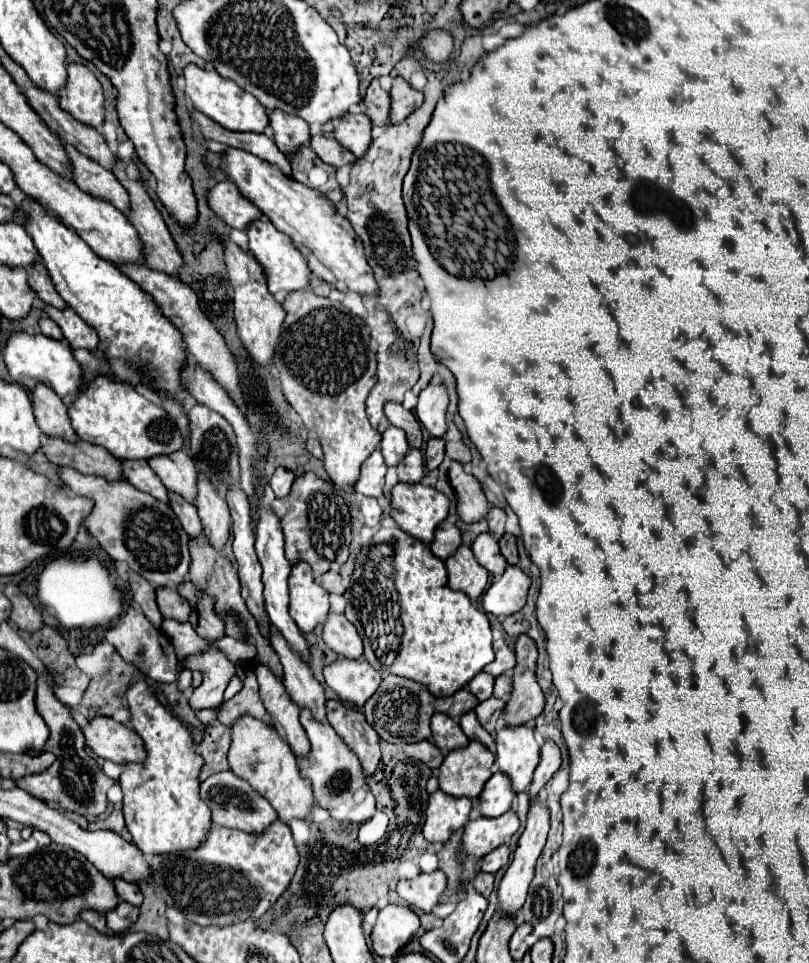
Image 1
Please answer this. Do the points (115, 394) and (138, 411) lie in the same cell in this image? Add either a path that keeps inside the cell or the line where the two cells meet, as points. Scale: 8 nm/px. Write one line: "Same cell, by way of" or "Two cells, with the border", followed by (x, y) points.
Same cell, by way of (129, 413)

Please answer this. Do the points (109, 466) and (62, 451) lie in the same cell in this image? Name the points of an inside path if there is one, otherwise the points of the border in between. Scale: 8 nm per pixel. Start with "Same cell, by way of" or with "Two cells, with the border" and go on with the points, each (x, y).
Same cell, by way of (86, 460)

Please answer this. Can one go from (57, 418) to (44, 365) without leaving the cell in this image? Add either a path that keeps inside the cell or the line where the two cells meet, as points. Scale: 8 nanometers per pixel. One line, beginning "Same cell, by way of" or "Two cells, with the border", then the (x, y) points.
Two cells, with the border (32, 391), (39, 383), (44, 383), (45, 385), (47, 385), (47, 387), (50, 387), (60, 398), (62, 398)

